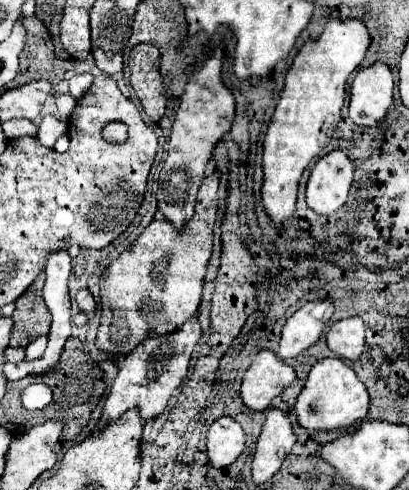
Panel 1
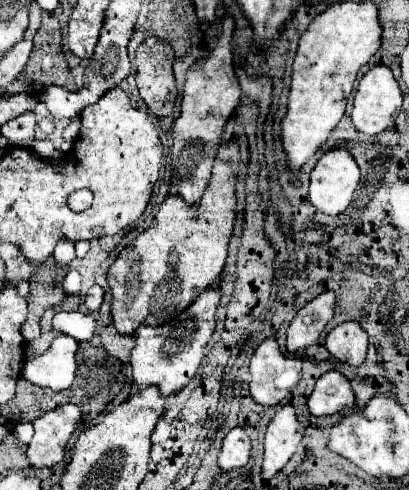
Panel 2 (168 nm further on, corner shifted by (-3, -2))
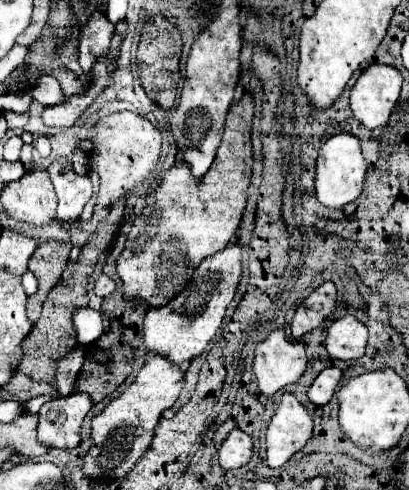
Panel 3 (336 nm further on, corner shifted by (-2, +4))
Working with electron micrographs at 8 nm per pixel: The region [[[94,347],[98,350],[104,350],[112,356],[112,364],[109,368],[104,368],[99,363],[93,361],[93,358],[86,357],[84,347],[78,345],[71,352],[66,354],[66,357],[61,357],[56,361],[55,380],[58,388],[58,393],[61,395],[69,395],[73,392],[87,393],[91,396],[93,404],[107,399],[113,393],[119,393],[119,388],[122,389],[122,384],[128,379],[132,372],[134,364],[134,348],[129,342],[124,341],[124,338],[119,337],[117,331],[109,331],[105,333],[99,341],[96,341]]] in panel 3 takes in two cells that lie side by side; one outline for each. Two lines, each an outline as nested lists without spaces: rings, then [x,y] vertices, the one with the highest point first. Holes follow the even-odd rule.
[[[117,331],[105,333],[94,347],[104,350],[112,356],[112,364],[104,368],[93,358],[86,357],[76,378],[74,392],[87,393],[93,404],[107,399],[113,393],[119,393],[122,384],[128,379],[134,364],[134,348]]]
[[[78,345],[71,352],[66,354],[66,357],[61,357],[56,361],[55,380],[58,388],[58,393],[61,395],[69,395],[74,392],[74,385],[86,355],[84,347]]]

